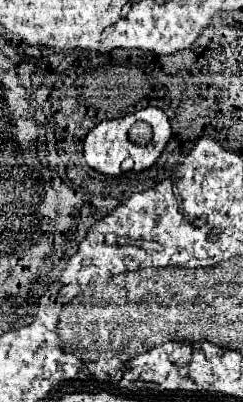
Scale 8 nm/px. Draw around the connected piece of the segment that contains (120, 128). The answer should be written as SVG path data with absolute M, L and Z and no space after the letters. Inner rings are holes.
M145 108L145 110L139 110L135 112L133 116L125 116L125 118L115 118L115 120L103 120L101 124L97 124L85 138L85 160L91 168L95 168L97 172L101 174L111 174L111 176L117 176L117 174L123 174L123 172L129 172L129 170L135 170L135 172L141 172L145 168L149 168L163 152L165 144L169 142L169 136L171 136L171 126L169 126L169 118L165 116L163 110L159 108ZM135 122L149 122L153 126L153 140L145 146L137 146L137 144L131 144L129 138L127 138L127 132L129 128L135 124Z

